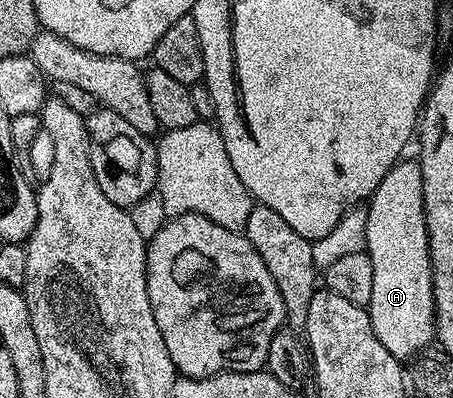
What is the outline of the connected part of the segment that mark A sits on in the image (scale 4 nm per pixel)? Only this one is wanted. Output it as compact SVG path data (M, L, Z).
M419 160L397 161L372 192L366 208L364 247L370 255L370 263L374 263L374 288L366 308L374 335L378 335L382 347L404 363L429 348L436 335L432 260Z

